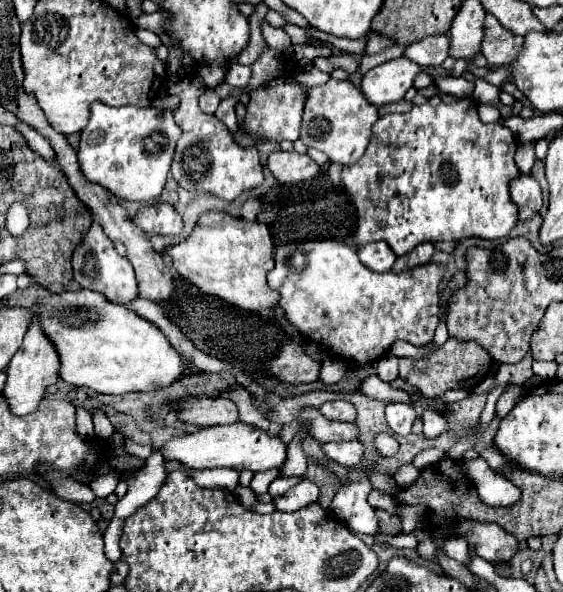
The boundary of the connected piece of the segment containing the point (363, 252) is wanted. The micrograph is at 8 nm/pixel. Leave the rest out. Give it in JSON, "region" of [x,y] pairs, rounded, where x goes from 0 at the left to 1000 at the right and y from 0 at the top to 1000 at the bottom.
{"region":[[[671,407],[671,410],[661,410],[661,414],[643,414],[636,421],[636,434],[654,454],[661,454],[668,461],[693,458],[700,441],[703,441],[703,431],[696,427],[696,421],[689,421],[686,407]]]}

